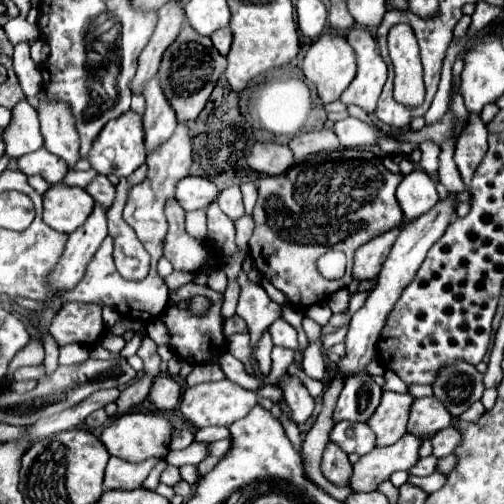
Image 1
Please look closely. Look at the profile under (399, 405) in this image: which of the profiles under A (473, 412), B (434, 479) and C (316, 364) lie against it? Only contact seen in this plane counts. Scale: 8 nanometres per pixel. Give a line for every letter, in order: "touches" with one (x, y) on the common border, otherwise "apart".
A: apart
B: apart
C: apart

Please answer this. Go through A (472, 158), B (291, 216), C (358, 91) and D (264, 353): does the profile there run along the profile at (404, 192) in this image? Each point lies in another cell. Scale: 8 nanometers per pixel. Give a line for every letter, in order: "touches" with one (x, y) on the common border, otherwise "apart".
A: apart
B: touches (397, 200)
C: apart
D: apart

